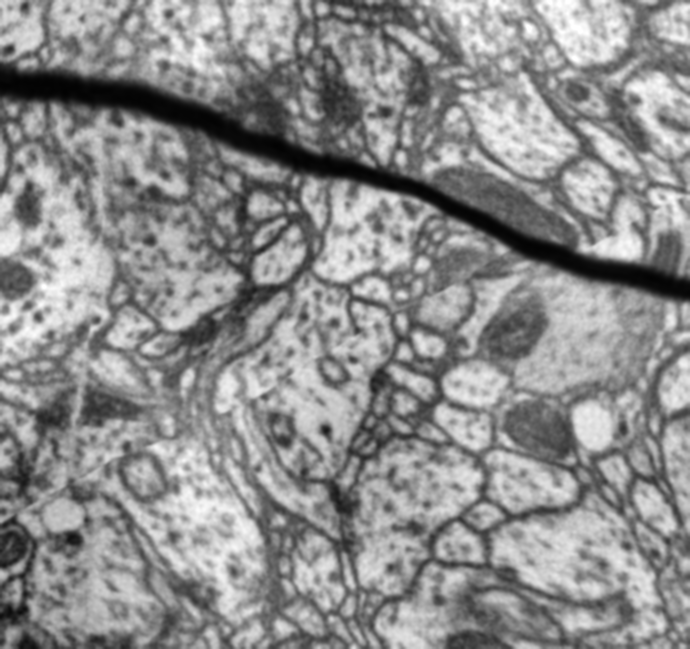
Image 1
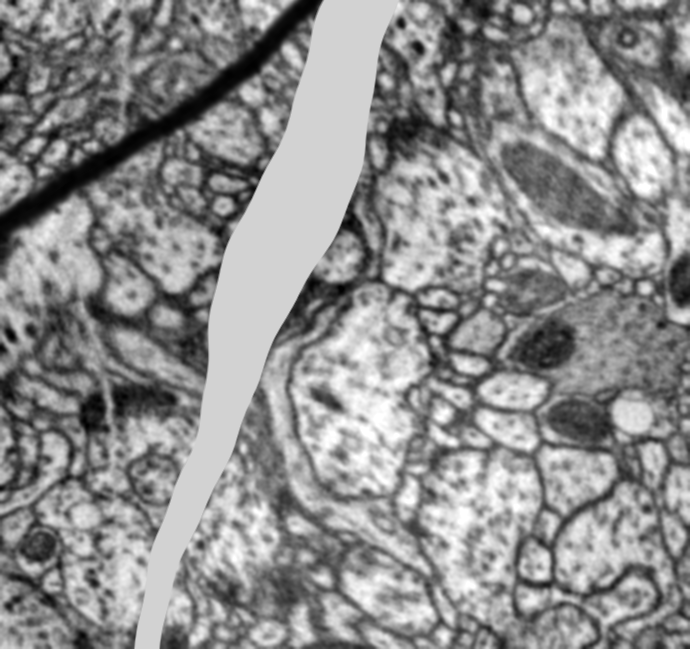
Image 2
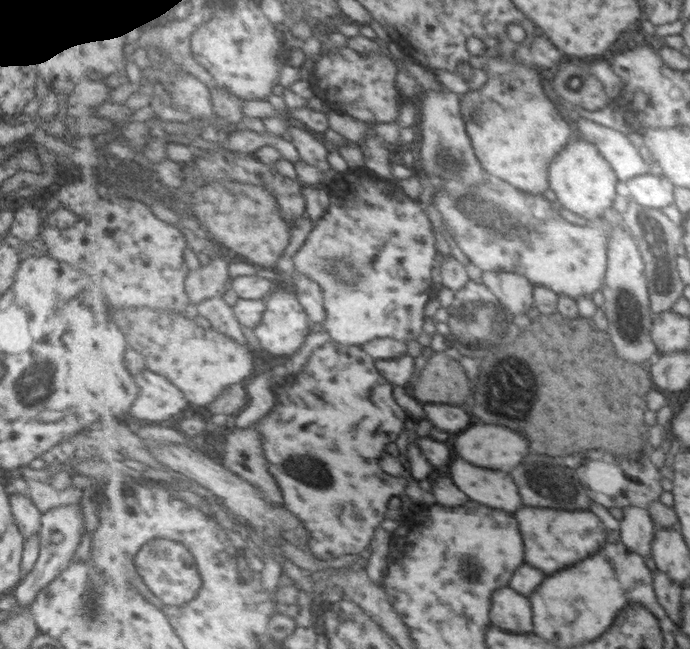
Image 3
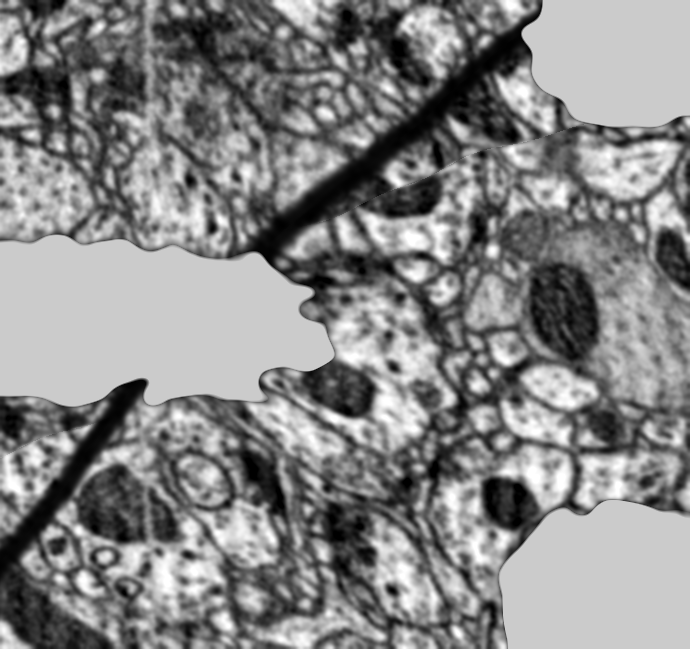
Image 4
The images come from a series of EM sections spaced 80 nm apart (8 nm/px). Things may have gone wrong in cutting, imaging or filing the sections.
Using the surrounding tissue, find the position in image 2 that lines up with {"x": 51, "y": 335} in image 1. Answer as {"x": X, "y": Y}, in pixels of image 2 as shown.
{"x": 40, "y": 290}

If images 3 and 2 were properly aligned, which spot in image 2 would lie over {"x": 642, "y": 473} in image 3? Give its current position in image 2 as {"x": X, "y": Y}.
{"x": 670, "y": 413}

